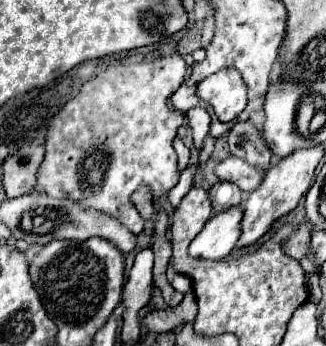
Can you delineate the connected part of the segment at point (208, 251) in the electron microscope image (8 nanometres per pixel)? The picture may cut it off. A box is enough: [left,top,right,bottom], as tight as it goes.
[189,207,241,261]

